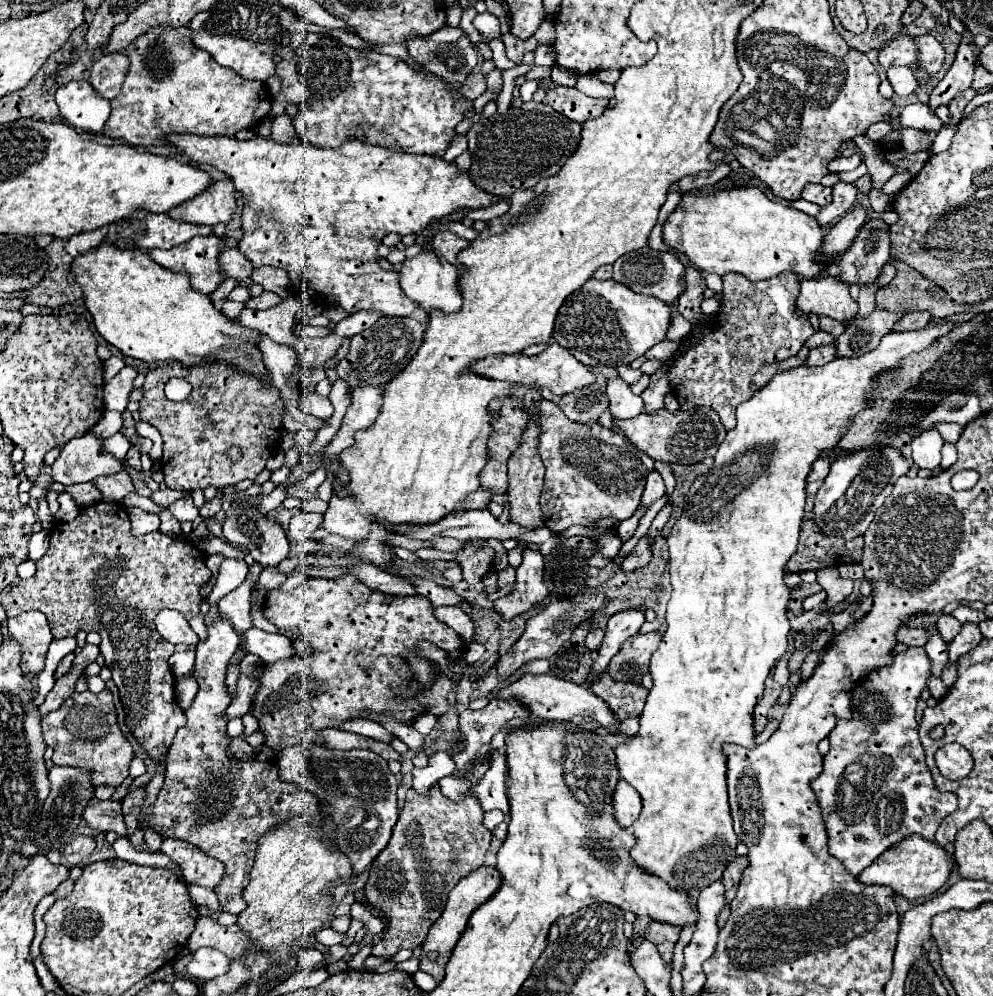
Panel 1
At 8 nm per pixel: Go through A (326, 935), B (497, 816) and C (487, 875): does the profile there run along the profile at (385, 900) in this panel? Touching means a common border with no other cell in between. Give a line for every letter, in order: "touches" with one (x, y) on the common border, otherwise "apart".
A: apart
B: touches (484, 825)
C: touches (446, 902)

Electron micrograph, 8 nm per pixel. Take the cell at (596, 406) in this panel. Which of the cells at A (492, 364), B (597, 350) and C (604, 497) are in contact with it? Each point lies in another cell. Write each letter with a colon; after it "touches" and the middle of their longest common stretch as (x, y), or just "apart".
A: touches (566, 394)
B: apart
C: touches (566, 415)

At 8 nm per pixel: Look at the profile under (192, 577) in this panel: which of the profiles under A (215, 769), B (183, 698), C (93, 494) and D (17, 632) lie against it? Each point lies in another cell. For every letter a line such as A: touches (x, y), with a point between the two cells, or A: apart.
A: touches (176, 732)
B: touches (175, 698)
C: touches (91, 505)
D: touches (38, 611)

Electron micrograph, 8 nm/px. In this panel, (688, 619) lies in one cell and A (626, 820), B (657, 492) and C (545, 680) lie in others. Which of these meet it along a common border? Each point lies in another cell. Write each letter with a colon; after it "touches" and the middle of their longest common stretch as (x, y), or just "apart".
A: touches (640, 798)
B: apart
C: touches (626, 742)

